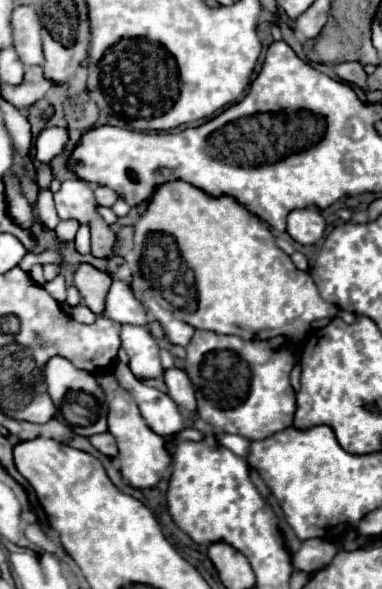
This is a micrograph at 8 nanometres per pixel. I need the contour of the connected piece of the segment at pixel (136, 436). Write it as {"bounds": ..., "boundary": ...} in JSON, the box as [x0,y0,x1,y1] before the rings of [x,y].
{"bounds":[97,373,173,489],"boundary":[[[99,373],[97,381],[105,393],[107,407],[109,407],[109,433],[117,439],[119,447],[119,461],[121,461],[121,473],[129,481],[129,485],[137,489],[147,489],[155,487],[159,479],[163,477],[165,469],[171,465],[173,457],[167,451],[167,443],[171,443],[171,437],[157,435],[141,417],[137,403],[133,397],[115,381],[111,373]]]}

